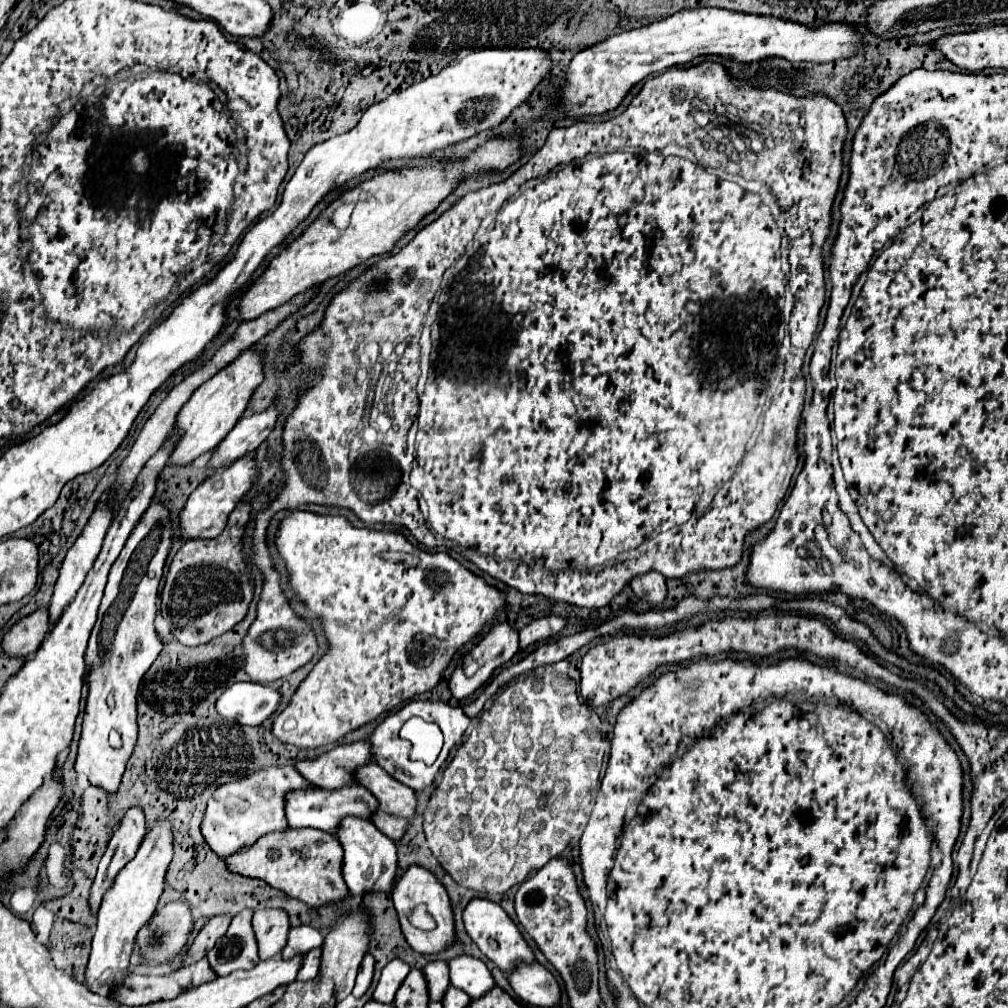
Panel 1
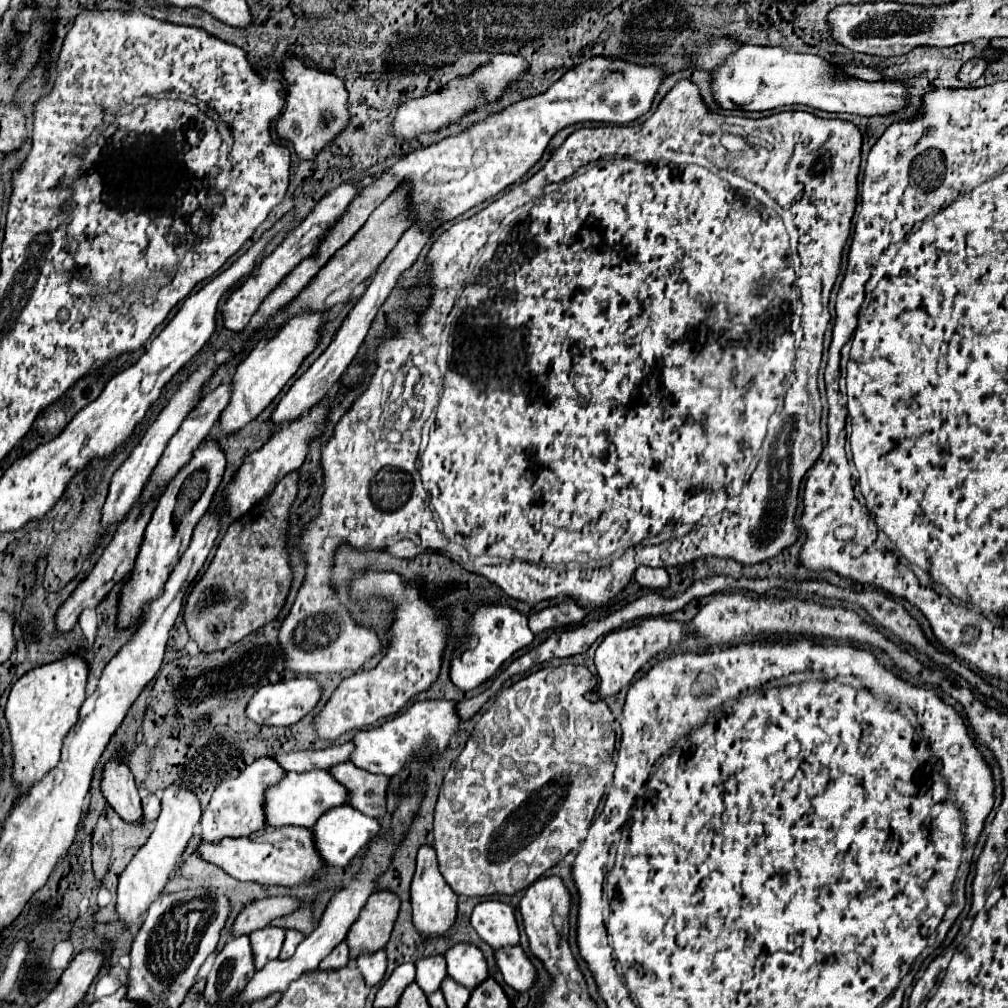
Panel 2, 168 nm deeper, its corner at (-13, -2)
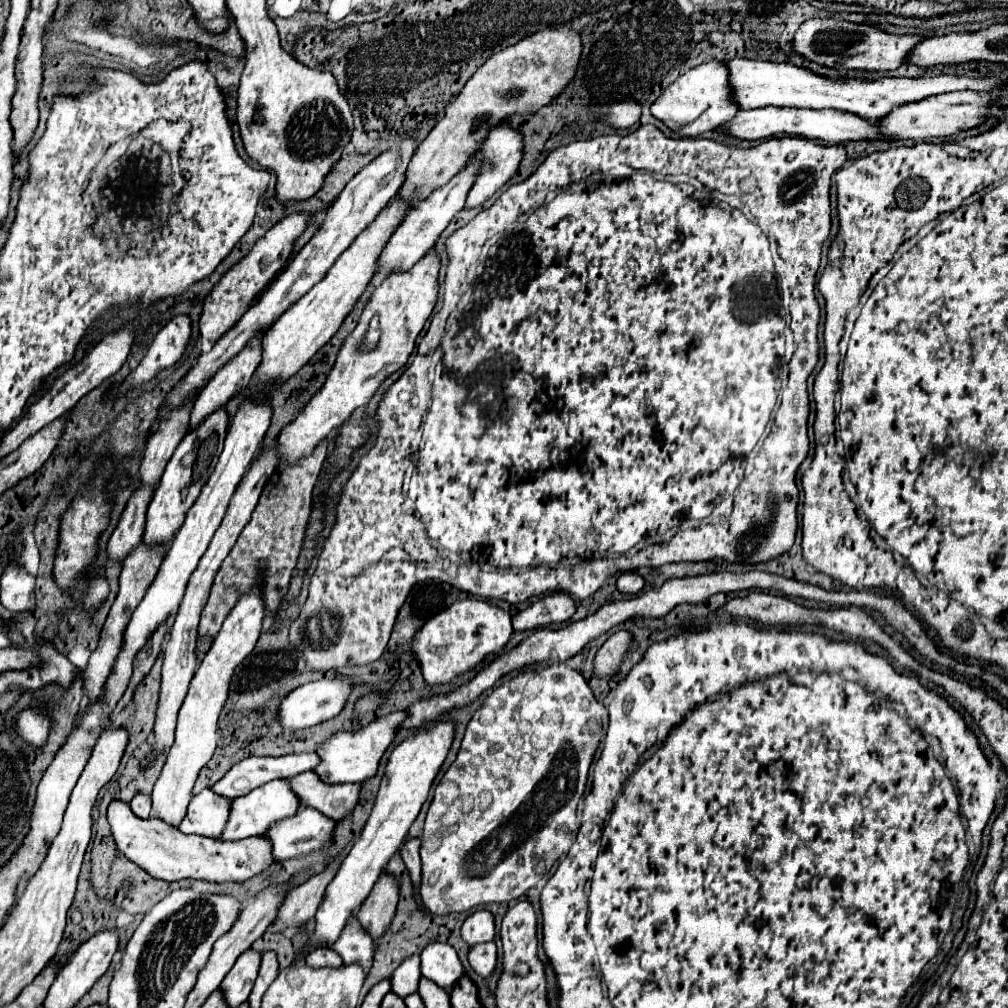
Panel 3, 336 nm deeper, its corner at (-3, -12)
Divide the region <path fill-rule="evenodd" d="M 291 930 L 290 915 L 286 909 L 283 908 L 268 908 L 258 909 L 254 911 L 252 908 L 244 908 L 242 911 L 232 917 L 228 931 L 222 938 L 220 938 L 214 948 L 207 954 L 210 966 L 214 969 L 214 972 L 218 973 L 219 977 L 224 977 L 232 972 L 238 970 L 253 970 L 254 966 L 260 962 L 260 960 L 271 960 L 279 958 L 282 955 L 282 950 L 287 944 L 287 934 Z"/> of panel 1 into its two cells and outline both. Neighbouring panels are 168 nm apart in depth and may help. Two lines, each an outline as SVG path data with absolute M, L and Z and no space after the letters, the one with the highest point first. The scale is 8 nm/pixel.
M244 908L232 917L228 931L207 954L219 977L238 970L253 970L260 962L257 935L253 927L254 909Z
M283 908L258 909L253 914L254 933L262 960L279 958L291 930L290 915Z

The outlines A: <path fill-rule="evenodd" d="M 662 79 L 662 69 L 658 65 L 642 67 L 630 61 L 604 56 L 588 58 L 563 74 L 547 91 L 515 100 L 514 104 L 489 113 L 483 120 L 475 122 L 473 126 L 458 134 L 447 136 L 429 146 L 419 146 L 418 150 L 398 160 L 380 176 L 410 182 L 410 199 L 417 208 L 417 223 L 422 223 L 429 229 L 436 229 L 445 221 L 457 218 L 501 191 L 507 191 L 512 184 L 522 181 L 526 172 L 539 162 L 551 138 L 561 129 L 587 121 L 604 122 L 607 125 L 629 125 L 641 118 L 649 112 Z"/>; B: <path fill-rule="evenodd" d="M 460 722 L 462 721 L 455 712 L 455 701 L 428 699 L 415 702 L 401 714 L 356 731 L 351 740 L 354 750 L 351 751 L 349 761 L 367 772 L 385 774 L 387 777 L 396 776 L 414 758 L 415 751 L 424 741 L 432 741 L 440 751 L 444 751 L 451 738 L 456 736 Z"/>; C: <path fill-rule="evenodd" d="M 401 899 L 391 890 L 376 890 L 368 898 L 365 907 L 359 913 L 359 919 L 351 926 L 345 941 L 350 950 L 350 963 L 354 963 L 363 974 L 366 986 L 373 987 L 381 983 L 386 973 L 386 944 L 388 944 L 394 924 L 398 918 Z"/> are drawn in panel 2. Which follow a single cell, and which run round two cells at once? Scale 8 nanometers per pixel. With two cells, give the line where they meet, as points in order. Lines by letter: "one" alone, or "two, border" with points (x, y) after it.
A: one
B: one
C: two, border (384, 948), (363, 952), (354, 962)

